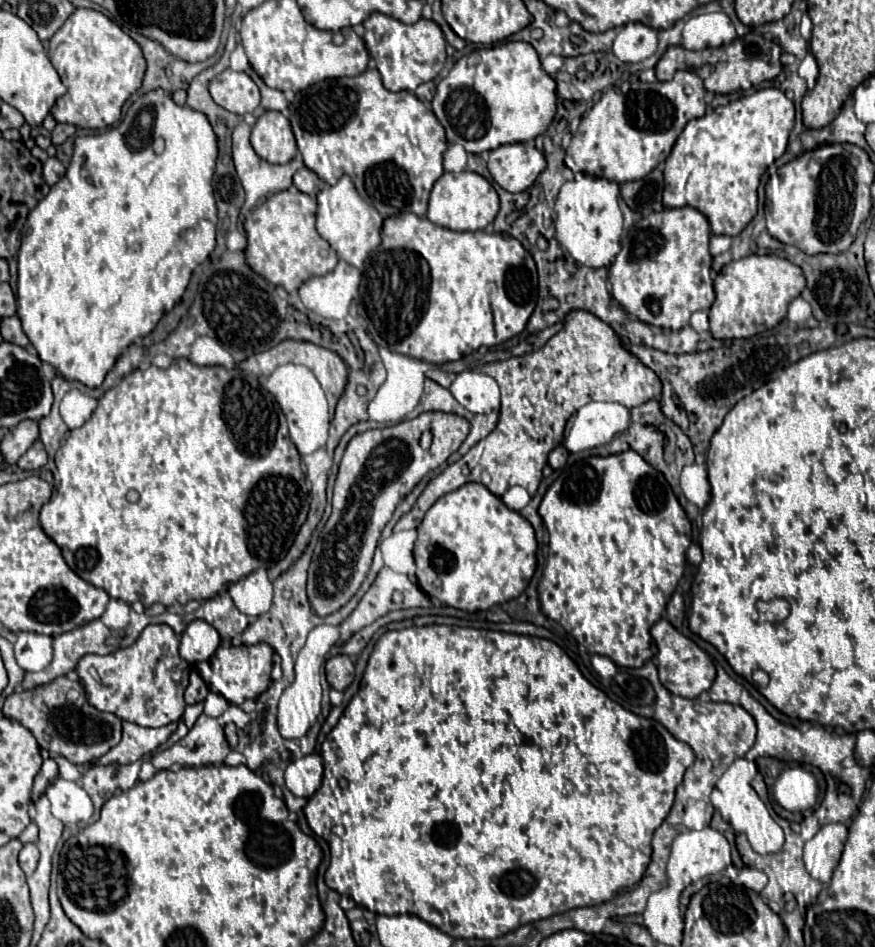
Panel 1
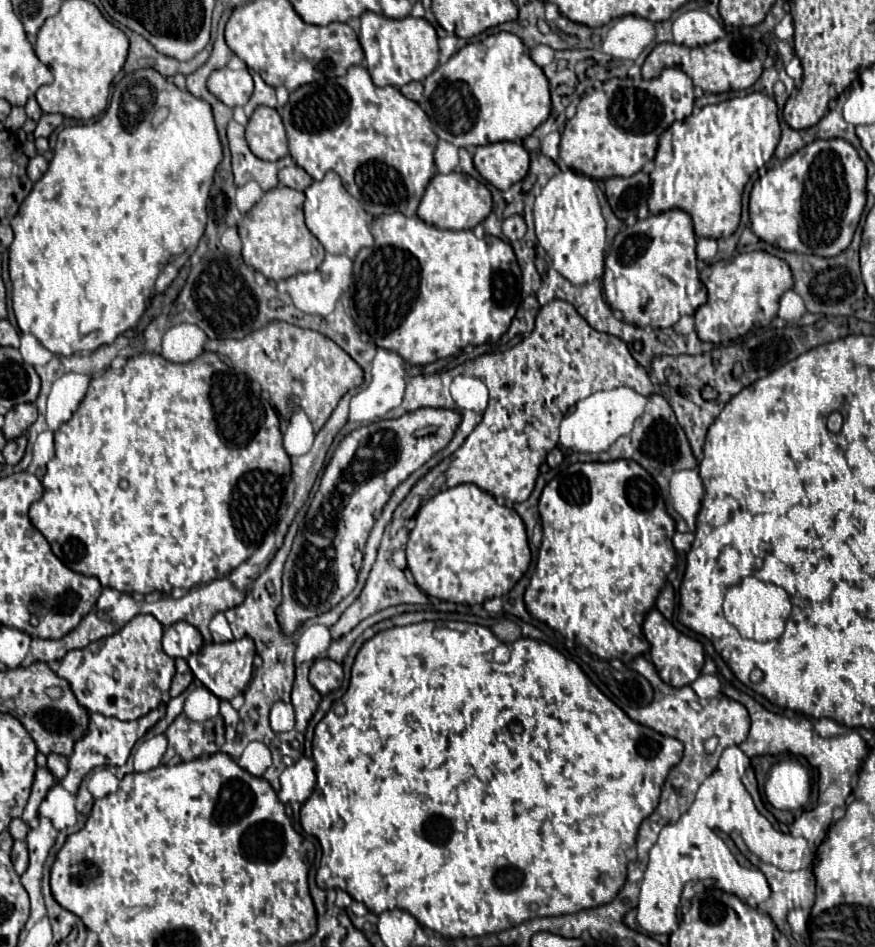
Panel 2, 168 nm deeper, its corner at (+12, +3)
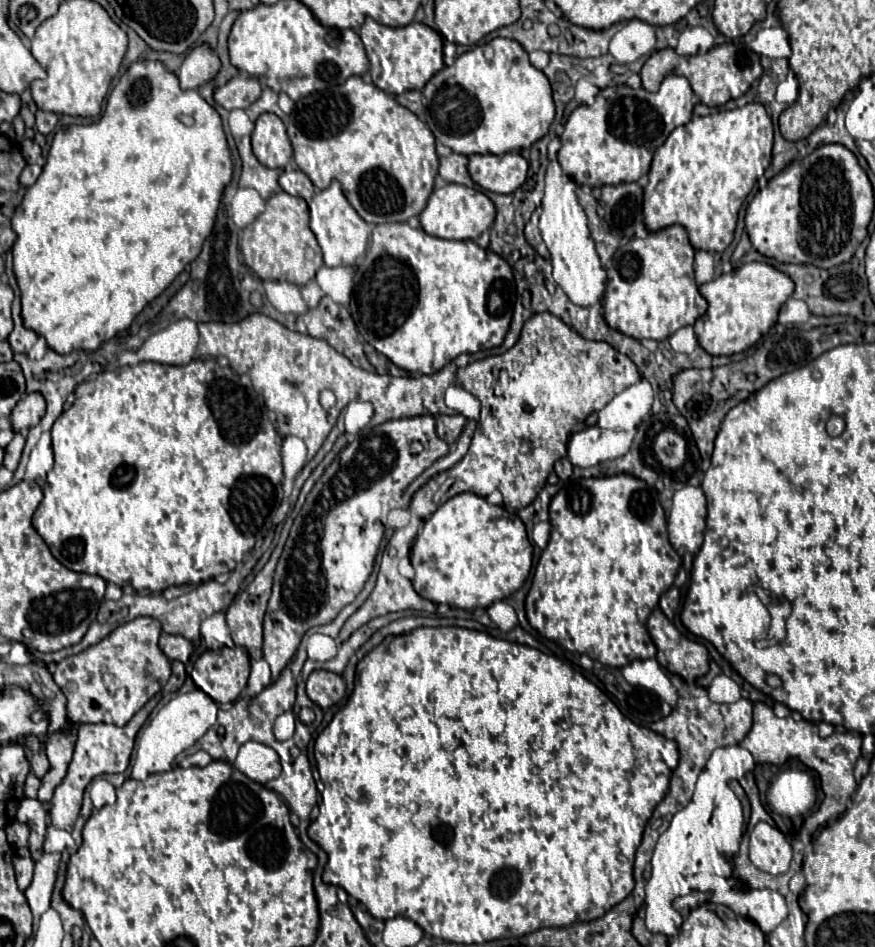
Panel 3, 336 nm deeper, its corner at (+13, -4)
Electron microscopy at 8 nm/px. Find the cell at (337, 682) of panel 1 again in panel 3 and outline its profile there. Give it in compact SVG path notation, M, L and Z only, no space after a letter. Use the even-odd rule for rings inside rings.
M315 670L311 672L307 680L307 696L319 706L319 708L329 708L345 696L345 682L341 680L339 674L327 672L327 670Z

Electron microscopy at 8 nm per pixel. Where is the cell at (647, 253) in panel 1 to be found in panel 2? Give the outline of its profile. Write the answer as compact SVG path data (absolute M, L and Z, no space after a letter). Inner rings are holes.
M670 209L658 215L650 215L648 219L640 219L632 227L624 227L614 237L614 243L606 255L602 283L608 305L618 311L630 325L668 329L676 325L682 315L692 315L700 305L706 303L706 287L698 279L696 269L696 235L692 217L682 209Z

